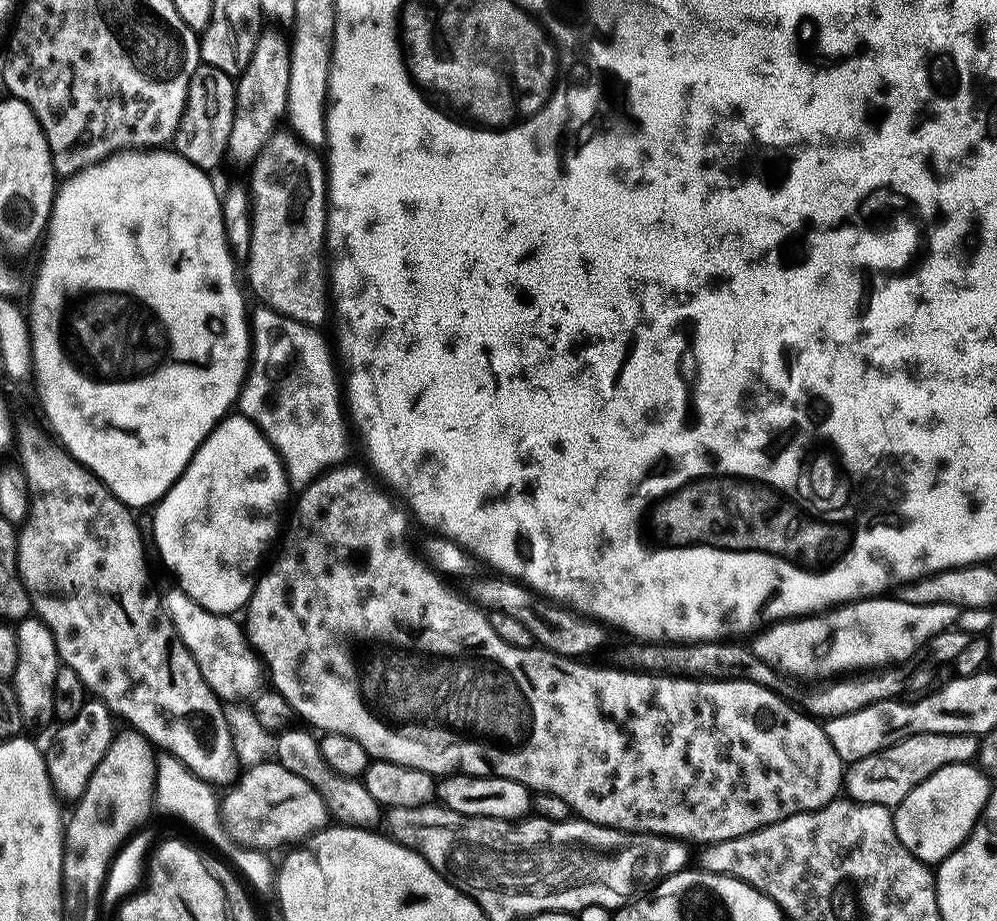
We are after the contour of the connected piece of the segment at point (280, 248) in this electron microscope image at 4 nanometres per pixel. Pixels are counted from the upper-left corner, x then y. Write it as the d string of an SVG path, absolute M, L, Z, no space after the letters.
M276 130L251 165L250 211L252 233L246 261L246 284L259 303L291 320L320 326L330 316L330 284L326 279L326 233L328 230L328 193L326 164L315 156L292 130Z

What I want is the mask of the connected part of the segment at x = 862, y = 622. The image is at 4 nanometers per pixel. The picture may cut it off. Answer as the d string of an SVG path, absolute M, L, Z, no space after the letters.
M873 598L841 604L814 616L778 620L751 637L750 649L774 671L793 681L828 682L841 674L887 669L919 653L932 636L951 629L960 609L954 604L929 604L899 598Z

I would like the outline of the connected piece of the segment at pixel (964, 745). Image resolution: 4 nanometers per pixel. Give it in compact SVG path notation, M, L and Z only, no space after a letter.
M914 734L894 742L886 750L862 758L847 765L844 774L843 791L847 799L856 800L859 804L877 804L895 809L897 804L914 790L930 774L942 770L942 766L971 764L977 759L980 751L980 740L970 734Z

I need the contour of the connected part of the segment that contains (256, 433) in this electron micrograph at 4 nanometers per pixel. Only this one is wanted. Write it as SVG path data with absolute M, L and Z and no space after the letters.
M239 414L225 416L154 508L152 536L156 539L161 562L176 575L178 588L194 602L218 615L236 614L239 608L241 611L256 589L268 543L276 535L276 539L281 535L280 507L288 491L290 485L288 475L284 473L284 462L256 424Z

